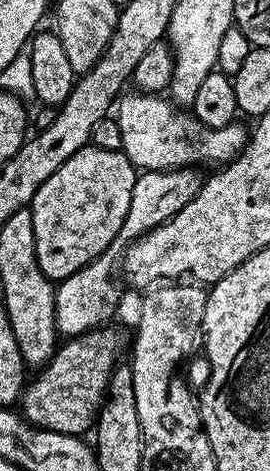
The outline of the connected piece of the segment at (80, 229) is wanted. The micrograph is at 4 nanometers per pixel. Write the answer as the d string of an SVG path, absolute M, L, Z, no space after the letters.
M90 145L83 147L79 152L73 153L71 157L44 184L40 185L35 195L31 199L29 210L33 217L33 237L35 238L35 248L37 249L37 265L41 265L41 273L45 273L45 277L52 281L62 281L69 278L73 273L77 273L81 268L92 263L94 259L99 258L110 248L111 243L117 237L117 233L121 229L121 225L125 221L125 213L129 213L129 200L133 198L133 185L137 168L131 164L126 153L114 151L113 149L101 149L100 147L92 147Z

